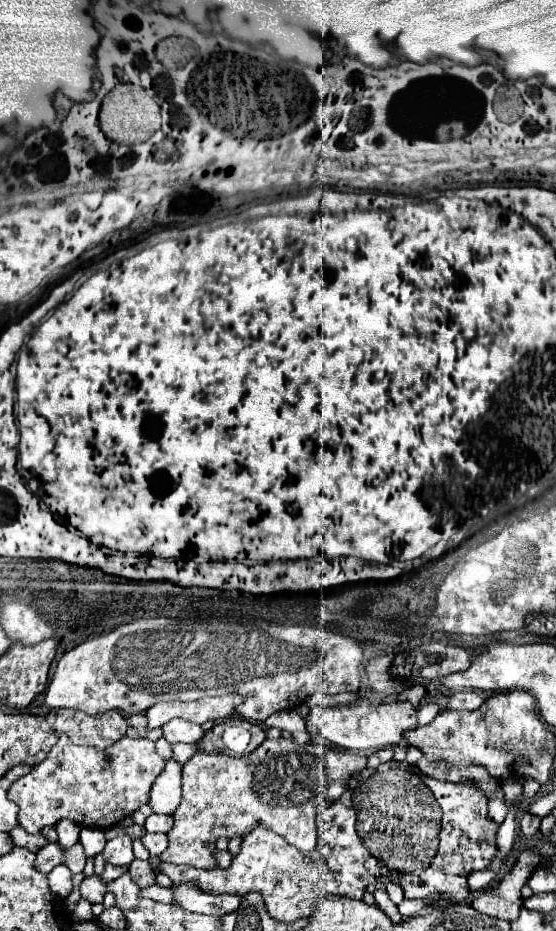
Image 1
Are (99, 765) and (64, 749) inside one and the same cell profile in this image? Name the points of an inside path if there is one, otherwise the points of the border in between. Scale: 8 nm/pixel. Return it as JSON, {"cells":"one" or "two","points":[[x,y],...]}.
{"cells":"one","points":[[81,757]]}

